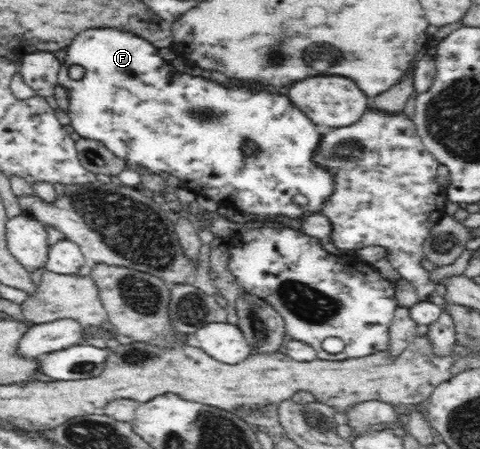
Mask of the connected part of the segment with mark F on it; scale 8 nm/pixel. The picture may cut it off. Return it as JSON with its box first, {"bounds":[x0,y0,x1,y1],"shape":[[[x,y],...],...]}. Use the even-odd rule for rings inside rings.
{"bounds":[58,28,335,218],"shape":[[[91,28],[91,30],[83,30],[81,34],[75,36],[75,42],[67,48],[67,56],[65,56],[64,67],[59,69],[58,84],[63,88],[67,88],[69,107],[66,113],[69,116],[70,124],[74,131],[79,134],[80,138],[96,140],[102,142],[115,156],[119,156],[121,160],[126,160],[129,169],[137,168],[137,166],[145,166],[149,172],[160,173],[167,172],[171,176],[177,176],[181,179],[182,186],[191,190],[193,193],[203,194],[211,200],[216,201],[219,205],[231,206],[233,210],[238,212],[249,212],[249,214],[259,214],[259,216],[287,216],[287,218],[295,218],[297,216],[306,216],[307,212],[319,213],[323,204],[329,201],[331,194],[335,193],[334,174],[330,174],[330,170],[313,161],[313,156],[317,152],[317,144],[321,144],[322,136],[317,132],[317,124],[313,124],[301,110],[297,110],[291,100],[287,96],[279,96],[279,94],[269,94],[269,92],[257,92],[257,90],[249,90],[249,88],[223,88],[217,82],[209,82],[205,78],[197,78],[197,76],[189,76],[189,74],[177,74],[173,72],[173,66],[169,66],[157,52],[155,46],[151,46],[147,40],[137,38],[135,34],[129,32],[121,32],[115,28]],[[77,64],[85,68],[85,74],[80,80],[74,80],[69,77],[68,67]],[[247,140],[255,143],[255,152],[244,154],[242,144]],[[295,196],[305,196],[307,204],[301,206],[297,204],[293,198]]]}

